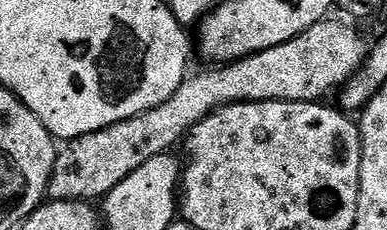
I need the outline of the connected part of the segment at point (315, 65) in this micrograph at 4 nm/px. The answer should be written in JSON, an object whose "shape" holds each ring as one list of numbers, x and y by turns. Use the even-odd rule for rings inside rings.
{"shape":[[326,17,321,22,311,25,311,29,307,29,303,33,299,33,299,37,291,37,291,41,283,41,283,45,275,45,275,49,263,49,263,53,255,53,248,55,245,59,240,59,234,63,227,63,224,65,214,66,212,69,205,69,202,75,190,74,179,85,179,89,175,89,175,93,171,97,167,97,167,101,163,101,163,105,159,105,155,109,151,109,147,113,139,113,135,117,131,117,127,121,119,121,115,125,111,125,107,129,99,129,95,133,87,133,78,139,68,140,58,150,57,160,53,166,53,172,49,178,49,190,47,192,50,200,62,199,63,201,69,200,82,200,82,201,101,201,105,196,111,193,111,189,115,189,115,185,119,185,119,181,123,181,126,177,131,177,131,173,135,173,135,169,139,169,139,165,151,161,151,157,159,157,160,155,172,152,173,146,180,144,185,136,189,134,189,130,195,125,199,125,199,121,203,121,203,117,207,117,212,111,216,111,218,107,226,107,232,103,258,103,259,101,291,101,292,103,319,103,328,100,328,95,336,96,345,84,351,81,351,77,355,77,355,73,365,64,365,56,369,54,370,44,365,43,365,39,356,31,353,26,348,22,340,23,339,20,333,19,334,17]]}

